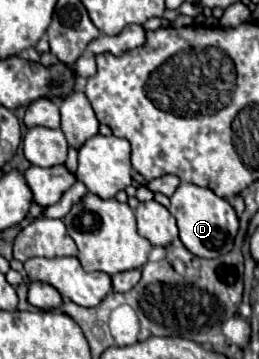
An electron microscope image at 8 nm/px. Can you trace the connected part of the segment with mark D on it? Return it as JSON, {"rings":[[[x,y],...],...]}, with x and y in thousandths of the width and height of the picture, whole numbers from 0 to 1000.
{"rings":[[[703,507],[656,552],[656,596],[680,607],[703,680],[772,719],[842,719],[896,696],[919,646],[919,602],[880,557],[834,546],[811,524]]]}

